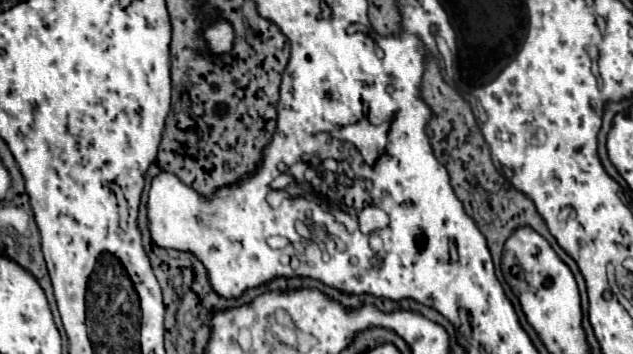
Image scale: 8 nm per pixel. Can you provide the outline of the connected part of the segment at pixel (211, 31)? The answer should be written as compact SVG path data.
M219 20L215 26L209 26L205 30L205 40L209 44L209 50L215 54L223 54L231 50L233 44L233 28L227 20Z

